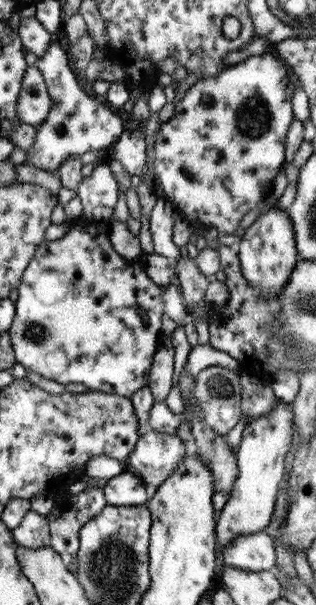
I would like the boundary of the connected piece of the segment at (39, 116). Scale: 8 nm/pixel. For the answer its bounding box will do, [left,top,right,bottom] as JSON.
[17,66,53,127]

